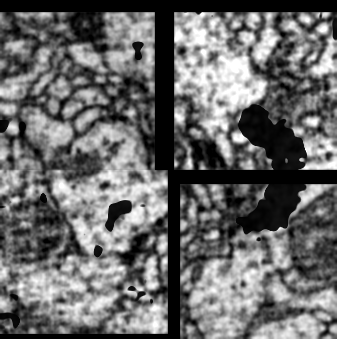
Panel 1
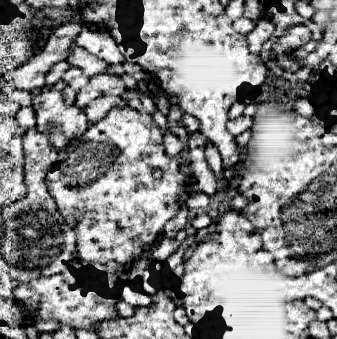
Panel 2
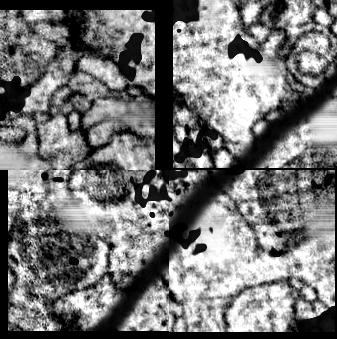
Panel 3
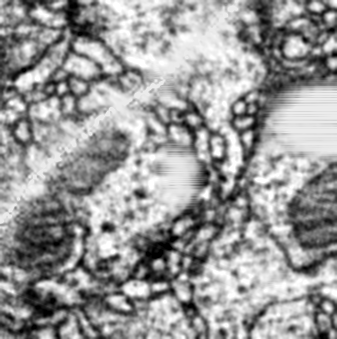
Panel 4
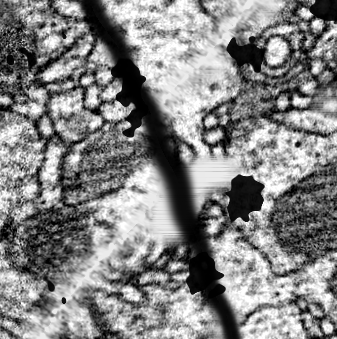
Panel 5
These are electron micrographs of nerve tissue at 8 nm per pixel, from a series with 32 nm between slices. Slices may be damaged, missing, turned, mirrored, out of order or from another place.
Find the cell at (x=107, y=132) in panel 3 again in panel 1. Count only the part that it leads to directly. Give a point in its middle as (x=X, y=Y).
(x=84, y=120)

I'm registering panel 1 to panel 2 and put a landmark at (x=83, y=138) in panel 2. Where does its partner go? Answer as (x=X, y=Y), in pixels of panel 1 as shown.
(x=69, y=150)

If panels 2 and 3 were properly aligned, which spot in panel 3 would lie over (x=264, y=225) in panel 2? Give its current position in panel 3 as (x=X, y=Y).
(x=239, y=197)

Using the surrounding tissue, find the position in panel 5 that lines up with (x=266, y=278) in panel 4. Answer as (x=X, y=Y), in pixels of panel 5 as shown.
(x=247, y=286)

